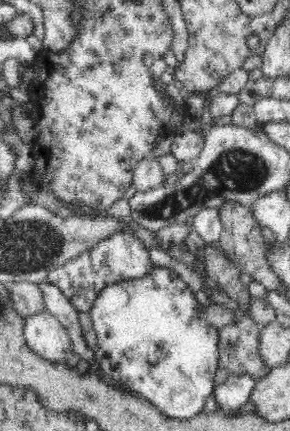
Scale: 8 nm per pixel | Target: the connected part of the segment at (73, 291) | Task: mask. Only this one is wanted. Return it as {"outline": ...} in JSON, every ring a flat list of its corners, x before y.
{"outline":[[116,232,100,240,96,246,81,253,76,259,50,271,47,280,60,288,77,312,90,313,97,295,108,285,120,280,144,277,153,267,150,254,142,242,128,232]]}

